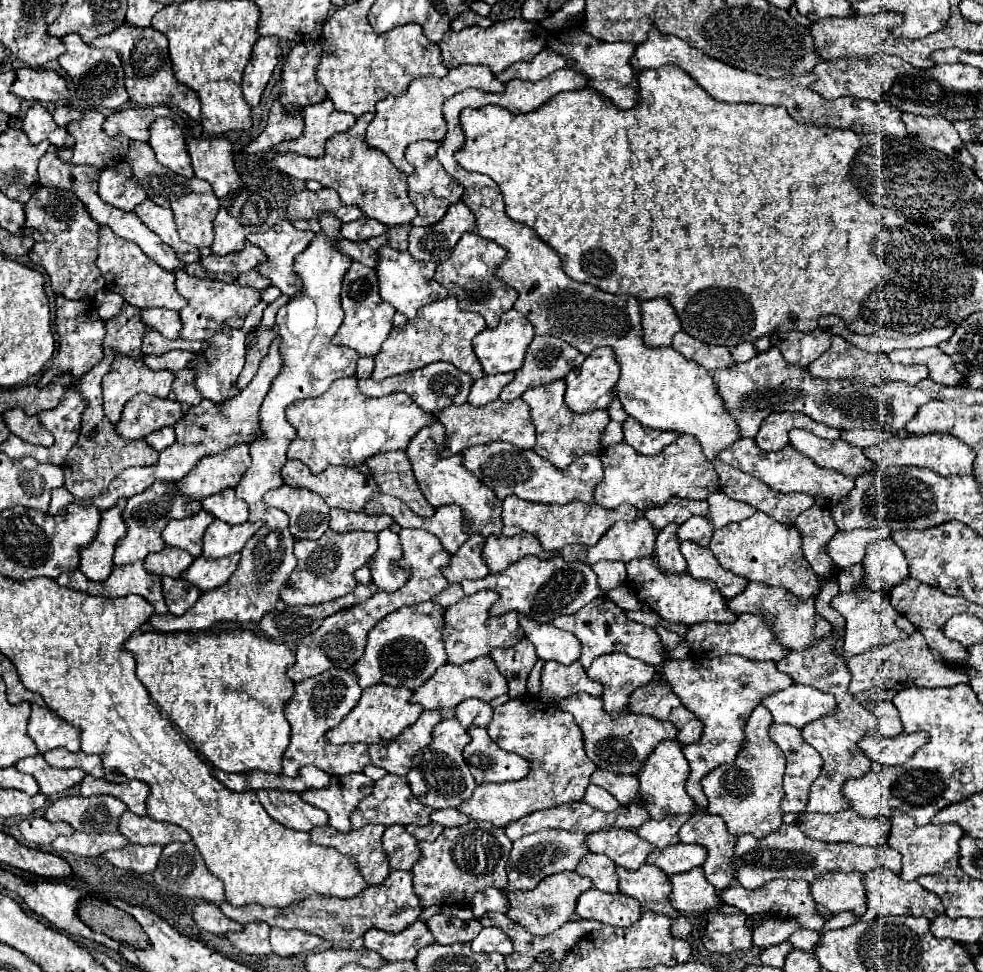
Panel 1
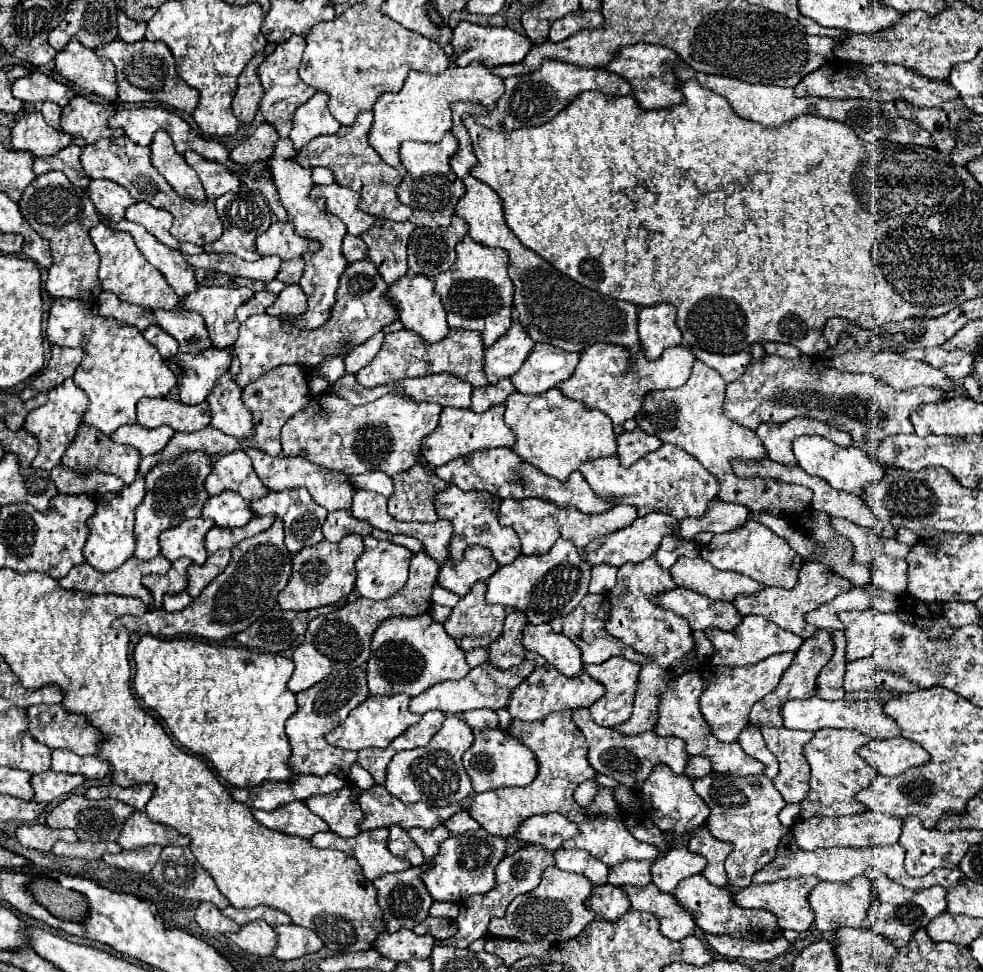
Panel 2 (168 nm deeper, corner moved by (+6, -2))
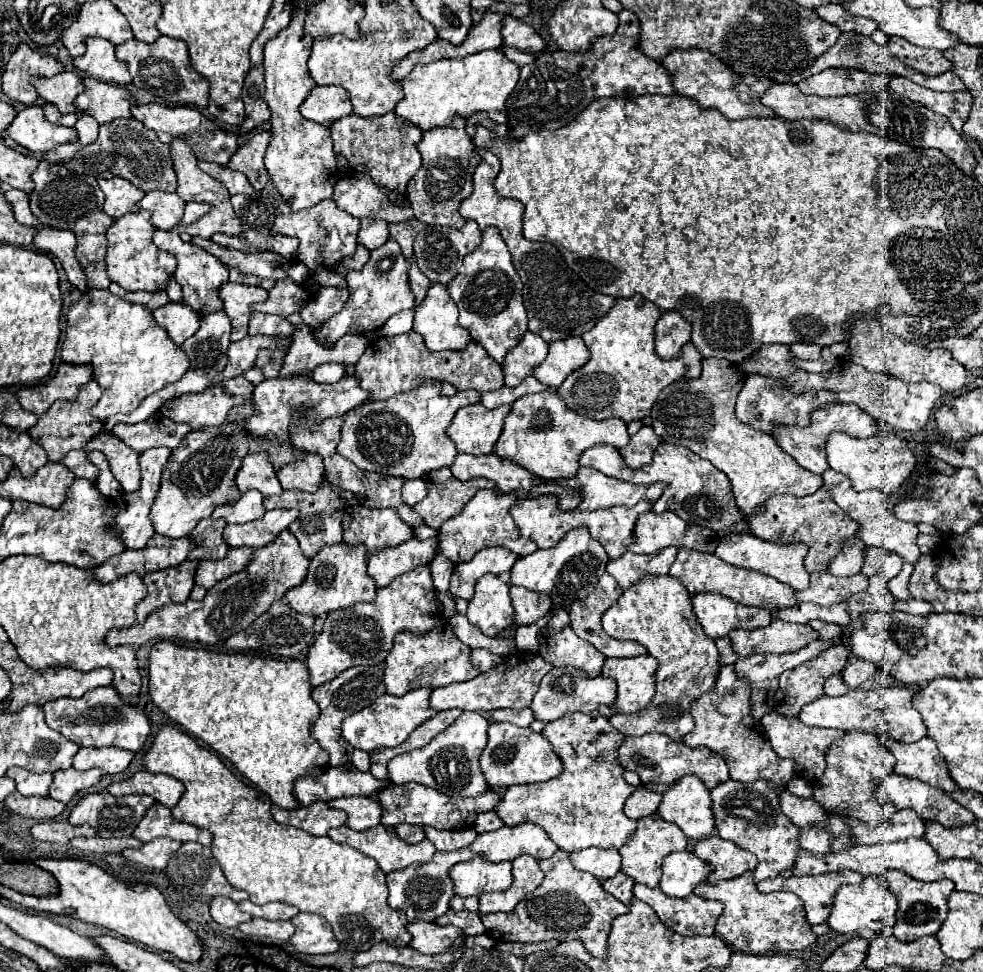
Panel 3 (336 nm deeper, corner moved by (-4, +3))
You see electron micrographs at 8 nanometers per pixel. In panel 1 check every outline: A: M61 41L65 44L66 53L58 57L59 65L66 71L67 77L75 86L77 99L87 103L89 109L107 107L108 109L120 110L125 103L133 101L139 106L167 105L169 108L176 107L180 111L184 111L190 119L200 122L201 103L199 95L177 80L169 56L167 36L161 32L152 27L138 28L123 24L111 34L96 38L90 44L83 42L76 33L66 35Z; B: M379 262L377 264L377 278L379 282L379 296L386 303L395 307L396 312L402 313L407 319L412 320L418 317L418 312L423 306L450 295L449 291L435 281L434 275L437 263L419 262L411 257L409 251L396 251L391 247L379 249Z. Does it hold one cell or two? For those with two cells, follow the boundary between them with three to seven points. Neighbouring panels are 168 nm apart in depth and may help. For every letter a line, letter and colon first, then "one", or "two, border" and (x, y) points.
A: two, border (90, 44), (95, 47), (108, 47), (116, 52), (122, 66), (124, 88), (130, 100)
B: one

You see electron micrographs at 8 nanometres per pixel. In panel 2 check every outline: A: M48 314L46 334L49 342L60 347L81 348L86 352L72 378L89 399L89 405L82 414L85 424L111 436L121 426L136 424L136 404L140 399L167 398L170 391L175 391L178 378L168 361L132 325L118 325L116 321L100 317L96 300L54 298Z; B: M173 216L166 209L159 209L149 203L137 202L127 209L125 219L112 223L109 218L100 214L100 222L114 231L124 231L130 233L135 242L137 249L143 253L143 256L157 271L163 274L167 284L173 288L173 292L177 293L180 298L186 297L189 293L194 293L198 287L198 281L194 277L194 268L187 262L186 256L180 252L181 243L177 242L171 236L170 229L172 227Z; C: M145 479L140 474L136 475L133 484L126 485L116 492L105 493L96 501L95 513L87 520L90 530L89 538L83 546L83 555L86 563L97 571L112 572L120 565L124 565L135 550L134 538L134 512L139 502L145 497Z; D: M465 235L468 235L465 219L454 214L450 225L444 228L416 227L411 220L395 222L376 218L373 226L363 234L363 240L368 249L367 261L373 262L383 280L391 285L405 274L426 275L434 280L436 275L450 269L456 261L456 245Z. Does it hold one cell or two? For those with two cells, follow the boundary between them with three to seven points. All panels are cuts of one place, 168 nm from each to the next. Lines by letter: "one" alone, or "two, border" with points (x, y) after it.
A: one
B: two, border (125, 219), (127, 218), (144, 226), (159, 240), (179, 251)
C: one
D: two, border (416, 228), (408, 236), (406, 245), (405, 253), (408, 273)

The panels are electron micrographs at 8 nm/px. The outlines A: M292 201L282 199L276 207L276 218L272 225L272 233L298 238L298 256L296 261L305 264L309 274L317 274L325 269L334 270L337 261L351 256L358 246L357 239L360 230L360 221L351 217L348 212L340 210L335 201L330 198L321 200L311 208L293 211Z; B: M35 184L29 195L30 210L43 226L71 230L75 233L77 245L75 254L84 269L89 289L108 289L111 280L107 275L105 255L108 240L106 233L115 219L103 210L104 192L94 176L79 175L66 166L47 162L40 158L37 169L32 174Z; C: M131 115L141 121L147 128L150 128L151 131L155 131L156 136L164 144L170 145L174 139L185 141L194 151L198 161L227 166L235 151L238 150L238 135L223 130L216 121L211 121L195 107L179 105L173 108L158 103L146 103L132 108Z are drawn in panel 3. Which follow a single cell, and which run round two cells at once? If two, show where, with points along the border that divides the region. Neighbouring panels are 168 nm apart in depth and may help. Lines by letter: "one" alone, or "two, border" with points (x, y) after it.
A: one
B: one
C: one

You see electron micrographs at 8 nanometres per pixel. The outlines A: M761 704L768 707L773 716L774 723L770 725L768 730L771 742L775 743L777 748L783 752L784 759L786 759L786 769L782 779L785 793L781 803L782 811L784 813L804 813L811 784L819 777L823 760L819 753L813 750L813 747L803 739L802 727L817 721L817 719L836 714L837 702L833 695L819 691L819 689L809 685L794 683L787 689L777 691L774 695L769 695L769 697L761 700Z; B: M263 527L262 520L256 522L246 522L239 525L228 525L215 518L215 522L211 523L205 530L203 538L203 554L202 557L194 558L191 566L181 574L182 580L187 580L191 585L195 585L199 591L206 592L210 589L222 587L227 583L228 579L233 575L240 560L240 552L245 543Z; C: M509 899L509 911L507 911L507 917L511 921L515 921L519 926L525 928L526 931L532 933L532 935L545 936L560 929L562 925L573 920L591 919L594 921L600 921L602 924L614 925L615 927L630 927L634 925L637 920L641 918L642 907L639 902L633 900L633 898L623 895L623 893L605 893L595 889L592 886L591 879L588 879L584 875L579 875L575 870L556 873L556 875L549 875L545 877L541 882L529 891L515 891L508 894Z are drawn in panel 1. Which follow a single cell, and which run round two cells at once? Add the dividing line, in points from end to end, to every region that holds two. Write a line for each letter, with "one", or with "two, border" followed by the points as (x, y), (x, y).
A: two, border (774, 723), (786, 723), (801, 729)
B: two, border (239, 553), (234, 552), (217, 558), (202, 556)
C: two, border (591, 885), (576, 900), (574, 910), (579, 918)

